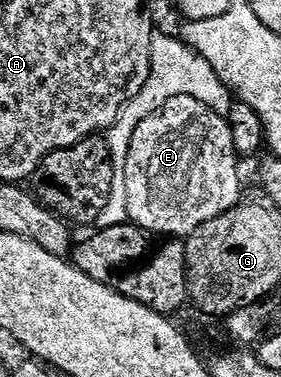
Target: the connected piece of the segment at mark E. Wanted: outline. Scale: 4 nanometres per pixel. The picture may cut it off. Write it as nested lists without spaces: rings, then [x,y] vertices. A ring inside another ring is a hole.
[[[174,96],[166,101],[150,118],[138,122],[126,154],[126,182],[122,186],[124,204],[128,207],[127,219],[158,236],[186,238],[198,226],[226,214],[240,201],[240,164],[230,134],[227,119],[219,116],[198,98]]]

